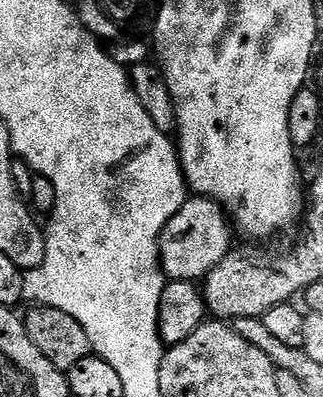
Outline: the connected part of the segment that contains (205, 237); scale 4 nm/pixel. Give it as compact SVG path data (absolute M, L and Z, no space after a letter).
M205 197L187 198L180 213L176 213L176 217L164 225L164 233L158 239L158 261L163 275L167 280L179 279L185 283L205 280L206 275L212 273L212 269L216 269L216 265L220 265L220 261L224 261L224 257L231 251L230 231L232 232L231 220L219 203Z

